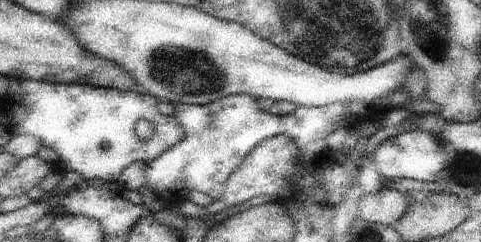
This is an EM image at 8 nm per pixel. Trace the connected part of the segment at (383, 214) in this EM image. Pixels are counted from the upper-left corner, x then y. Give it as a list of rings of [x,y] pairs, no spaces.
[[[381,188],[380,192],[371,193],[361,198],[358,215],[361,219],[379,223],[379,225],[395,226],[411,205],[411,194],[401,193],[395,189]]]

